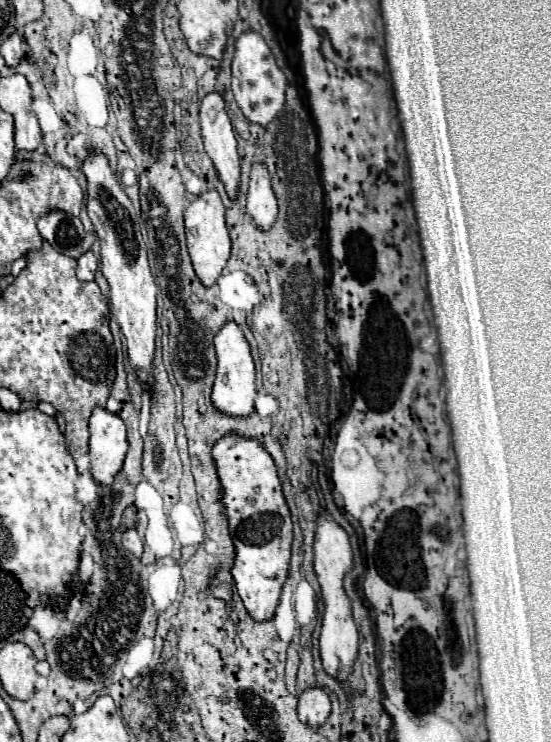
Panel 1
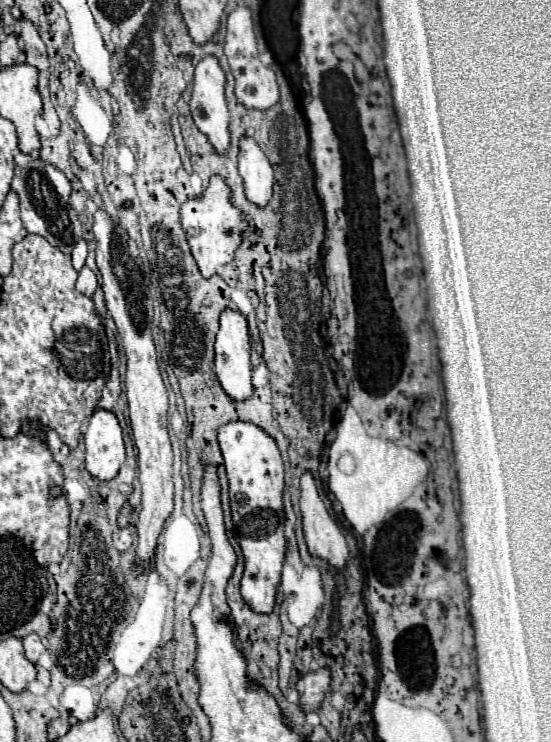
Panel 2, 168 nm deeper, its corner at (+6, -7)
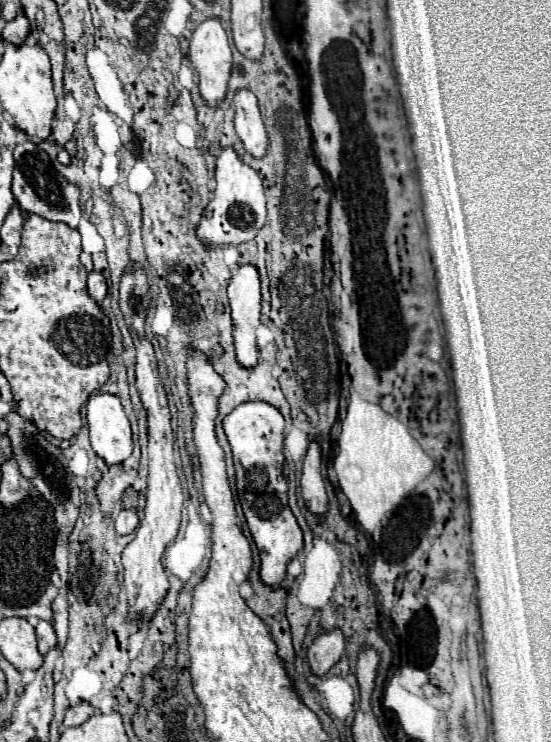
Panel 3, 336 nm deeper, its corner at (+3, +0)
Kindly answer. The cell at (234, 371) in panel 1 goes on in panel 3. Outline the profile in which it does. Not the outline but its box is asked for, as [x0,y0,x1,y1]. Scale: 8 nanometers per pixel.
[228,265,260,369]

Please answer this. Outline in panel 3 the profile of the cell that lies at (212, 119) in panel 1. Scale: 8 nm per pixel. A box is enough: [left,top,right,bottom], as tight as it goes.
[190,19,232,107]

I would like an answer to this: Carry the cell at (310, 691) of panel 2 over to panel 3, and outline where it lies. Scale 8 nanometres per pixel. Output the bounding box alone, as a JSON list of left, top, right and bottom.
[308,629,344,677]

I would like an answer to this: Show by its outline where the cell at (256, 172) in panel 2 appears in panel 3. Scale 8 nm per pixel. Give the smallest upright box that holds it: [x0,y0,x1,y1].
[234,89,268,159]

